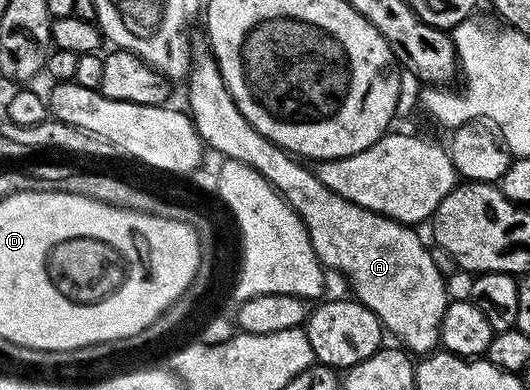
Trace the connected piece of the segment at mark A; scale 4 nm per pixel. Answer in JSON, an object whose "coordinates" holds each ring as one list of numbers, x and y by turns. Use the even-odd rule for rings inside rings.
{"coordinates":[[208,51,194,55,191,60,192,67,187,77,188,105,187,111,193,118,193,124,206,149,219,151,224,159,235,159,243,162,263,176,272,184,279,195,284,197,286,203,297,212,299,219,305,224,309,232,311,246,322,265,326,269,334,268,342,272,349,279,353,287,352,295,366,304,378,318,380,318,384,331,389,332,410,353,428,354,438,347,441,340,441,324,444,322,445,308,450,304,450,296,446,292,446,277,437,269,431,253,425,249,425,244,416,236,414,229,407,224,400,224,398,220,392,220,381,216,378,212,367,210,363,206,355,206,355,202,347,202,335,190,327,190,323,182,319,182,316,171,306,166,298,157,288,153,277,144,272,144,263,134,259,134,243,118,239,106,231,98,227,86,223,82,223,74,217,68,217,61]]}

